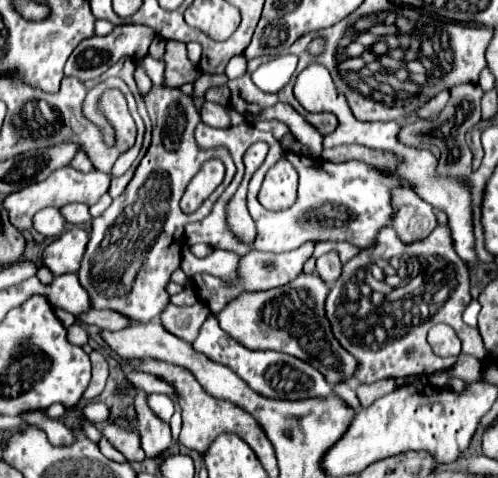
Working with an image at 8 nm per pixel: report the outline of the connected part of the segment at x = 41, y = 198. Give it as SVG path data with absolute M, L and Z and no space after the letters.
M64 168L64 170L56 170L52 172L46 180L42 182L36 182L36 184L30 184L18 192L12 192L4 198L4 208L8 212L8 218L10 222L18 228L18 230L30 230L32 226L32 216L46 208L46 206L54 206L54 208L60 208L64 204L70 204L70 202L86 202L86 204L94 204L98 202L98 198L110 188L110 176L104 174L104 172L98 172L98 170L92 170L88 174L82 174L82 172L76 172L76 170L70 170L70 168Z

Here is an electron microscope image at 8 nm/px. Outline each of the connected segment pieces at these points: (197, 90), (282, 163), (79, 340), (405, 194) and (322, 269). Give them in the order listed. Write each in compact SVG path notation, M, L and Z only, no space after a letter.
M203 73L199 78L194 81L193 97L204 96L207 89L212 87L212 76Z
M282 158L268 170L258 200L264 202L268 210L284 210L296 201L297 188L296 170L286 158Z
M72 324L72 326L68 328L68 342L76 344L76 346L84 346L84 344L88 342L88 334L86 334L84 326L80 326L80 324Z
M394 188L390 224L404 244L412 244L432 234L436 228L436 216L432 206L426 204L416 192L408 188Z
M330 252L326 256L320 256L316 260L316 272L326 284L332 284L342 274L342 262L340 262L338 254Z

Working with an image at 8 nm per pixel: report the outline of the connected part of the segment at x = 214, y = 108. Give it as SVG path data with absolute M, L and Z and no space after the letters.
M204 102L200 108L200 116L202 116L204 124L214 126L214 128L228 128L230 126L230 118L228 118L224 106L220 106L220 104Z

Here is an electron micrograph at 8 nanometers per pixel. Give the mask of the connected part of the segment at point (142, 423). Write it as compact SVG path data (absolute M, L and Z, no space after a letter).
M140 390L134 398L134 404L138 412L138 434L142 438L142 448L146 452L146 458L158 458L172 444L170 426L160 418L156 418L152 410L146 406L146 392Z

